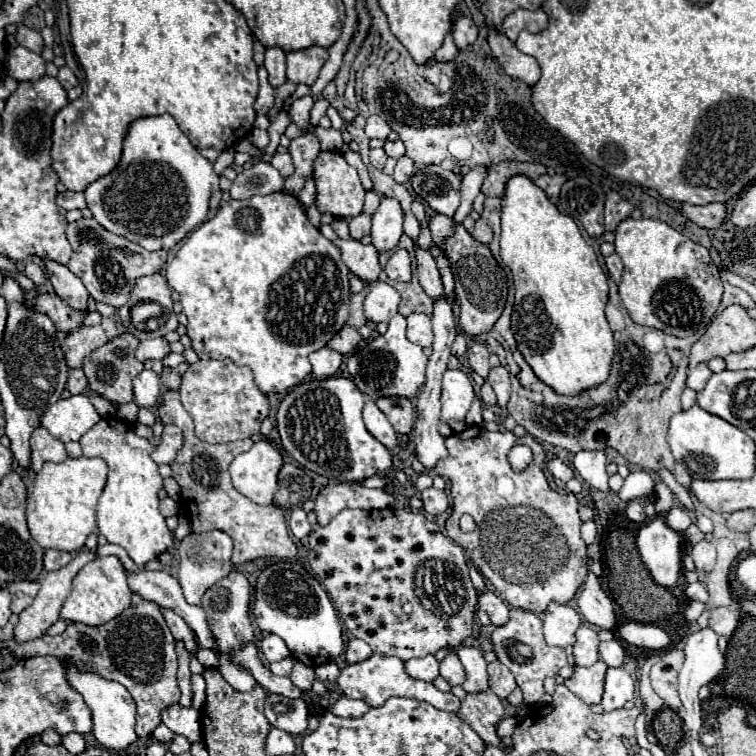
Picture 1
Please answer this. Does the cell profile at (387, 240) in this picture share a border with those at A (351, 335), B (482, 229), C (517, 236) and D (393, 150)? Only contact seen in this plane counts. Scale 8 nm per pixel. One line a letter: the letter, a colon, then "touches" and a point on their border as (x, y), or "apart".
A: apart
B: apart
C: apart
D: apart

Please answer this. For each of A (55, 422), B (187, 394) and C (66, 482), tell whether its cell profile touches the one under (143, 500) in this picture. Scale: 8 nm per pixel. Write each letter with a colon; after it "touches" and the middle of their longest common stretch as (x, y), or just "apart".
A: touches (89, 429)
B: apart
C: touches (103, 487)

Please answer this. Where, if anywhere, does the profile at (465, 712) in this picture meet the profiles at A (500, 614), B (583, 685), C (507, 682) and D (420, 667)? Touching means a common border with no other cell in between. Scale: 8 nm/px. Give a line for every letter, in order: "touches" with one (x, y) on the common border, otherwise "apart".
A: apart
B: apart
C: touches (496, 694)
D: apart

